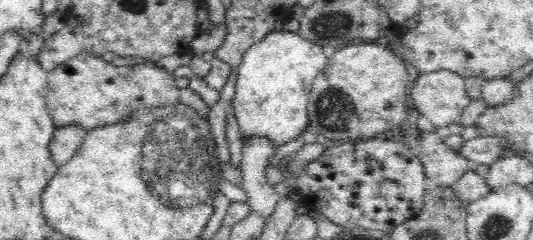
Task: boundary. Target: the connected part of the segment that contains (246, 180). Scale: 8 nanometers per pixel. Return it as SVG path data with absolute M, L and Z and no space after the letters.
M256 136L243 142L243 155L241 161L242 185L248 197L247 205L250 209L264 219L268 219L280 201L278 193L266 178L266 168L270 159L277 153L272 141Z

